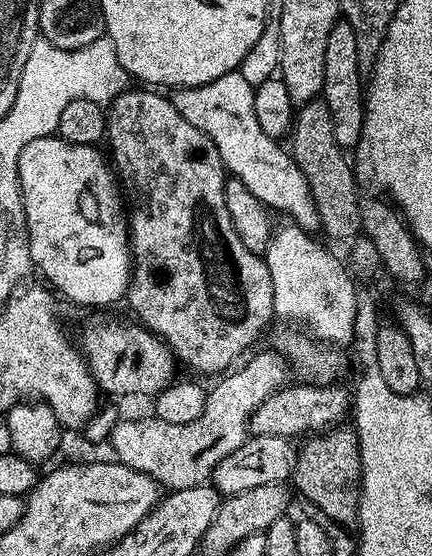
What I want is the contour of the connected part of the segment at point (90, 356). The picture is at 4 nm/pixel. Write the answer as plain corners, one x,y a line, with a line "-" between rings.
139,322
96,323
81,339
80,354
94,377
97,388
108,395
148,395
155,397
177,378
178,360
163,340

